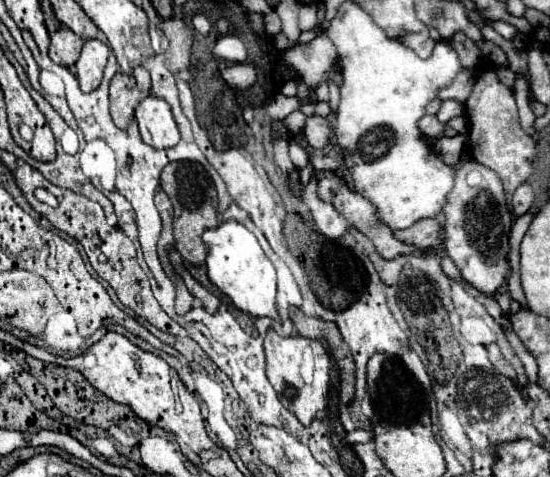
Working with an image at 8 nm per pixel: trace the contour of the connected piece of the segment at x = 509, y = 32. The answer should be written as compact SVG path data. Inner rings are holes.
M495 21L495 23L491 23L493 25L493 29L501 35L501 37L505 37L505 39L515 39L517 35L519 35L519 29L515 27L515 25L509 25L509 23L505 23L505 21Z

